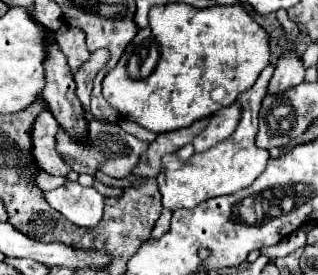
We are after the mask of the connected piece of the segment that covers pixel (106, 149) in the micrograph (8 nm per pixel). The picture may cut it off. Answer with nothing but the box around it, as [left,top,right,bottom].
[58,119,148,177]

